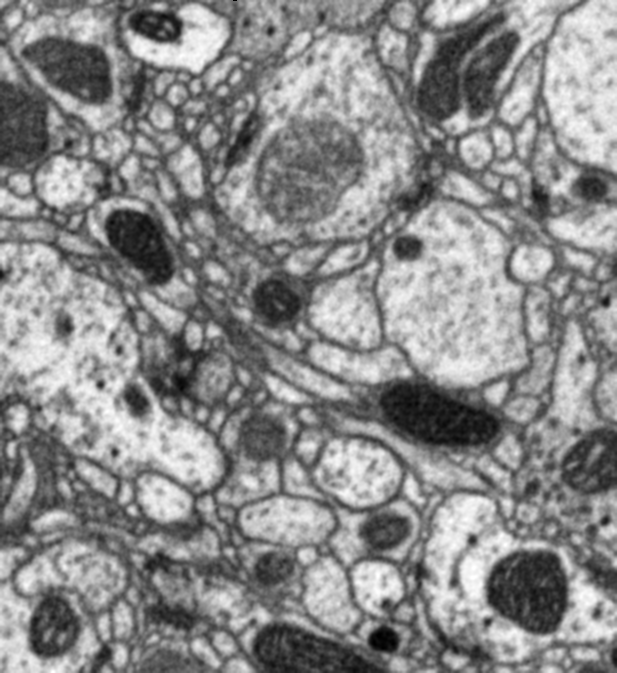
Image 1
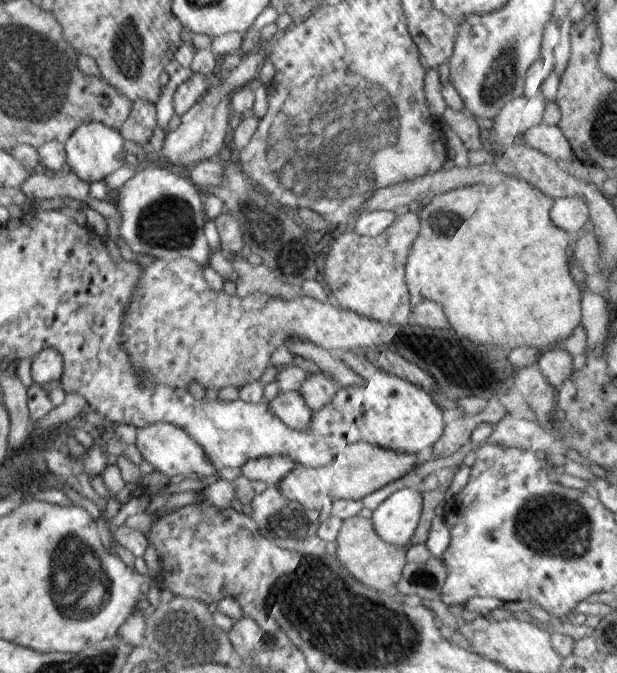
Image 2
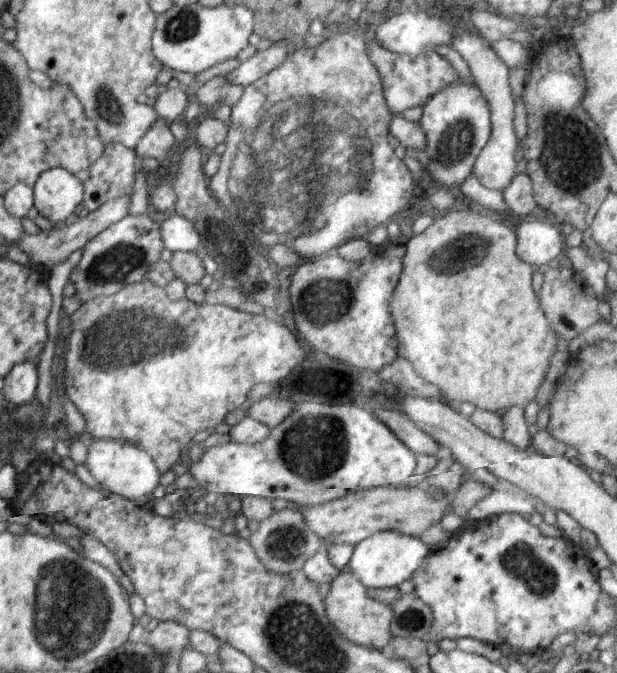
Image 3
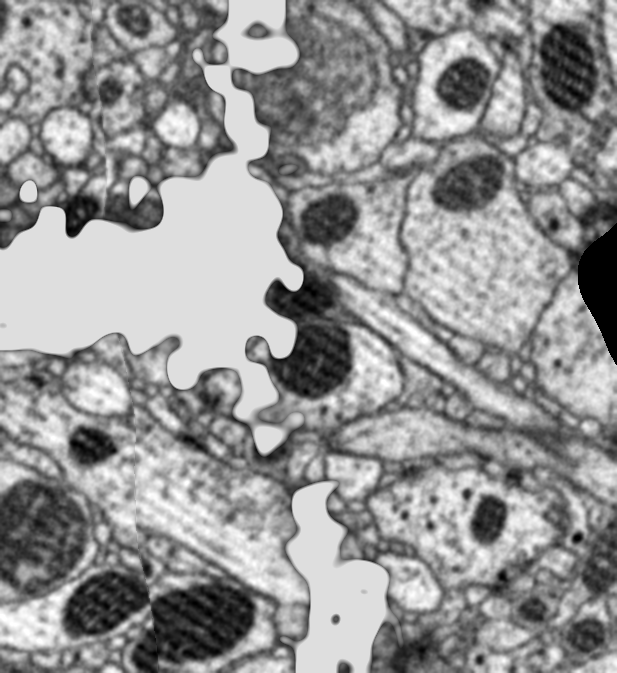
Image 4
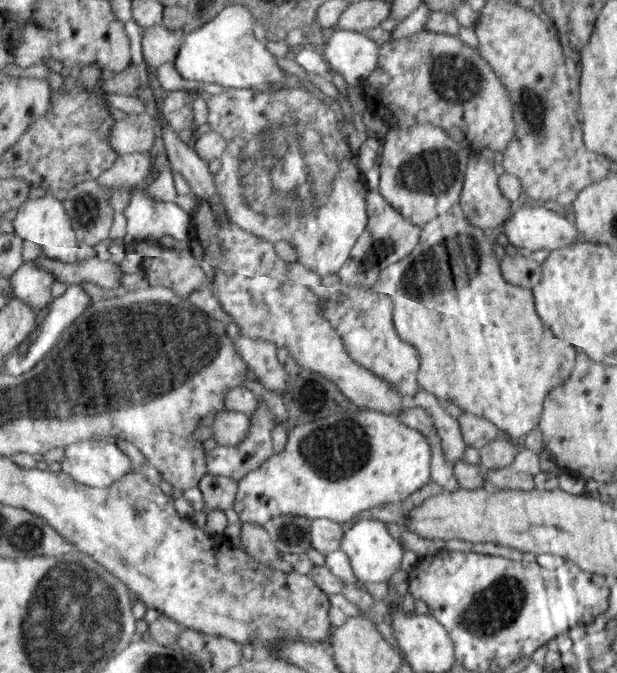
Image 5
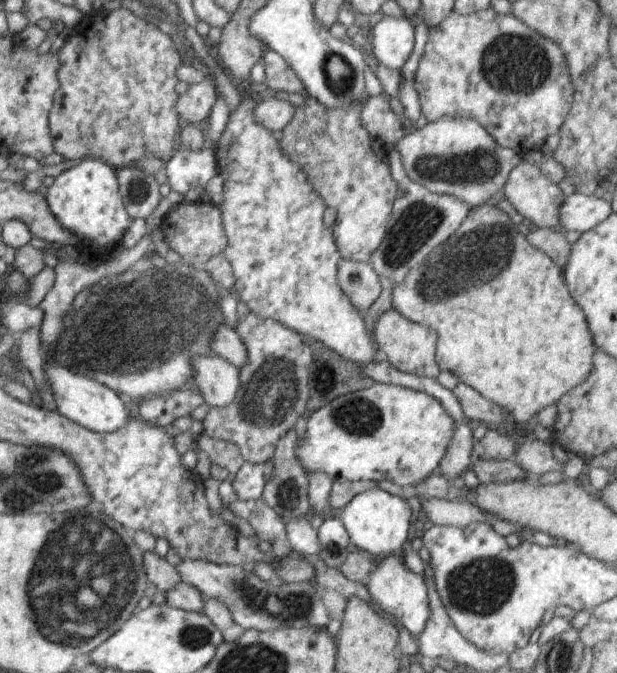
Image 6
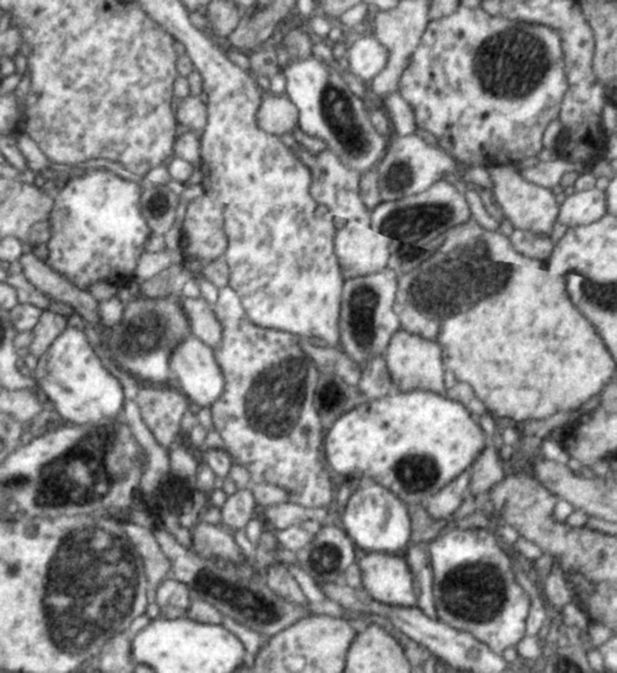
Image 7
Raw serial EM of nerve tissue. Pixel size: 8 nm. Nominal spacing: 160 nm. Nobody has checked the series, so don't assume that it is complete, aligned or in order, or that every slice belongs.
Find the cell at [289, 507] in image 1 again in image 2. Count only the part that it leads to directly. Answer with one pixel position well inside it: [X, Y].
[352, 473]

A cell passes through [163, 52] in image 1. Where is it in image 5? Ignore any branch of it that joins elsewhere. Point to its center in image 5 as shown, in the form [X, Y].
[224, 52]

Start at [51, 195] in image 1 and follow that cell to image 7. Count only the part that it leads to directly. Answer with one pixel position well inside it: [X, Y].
[97, 233]

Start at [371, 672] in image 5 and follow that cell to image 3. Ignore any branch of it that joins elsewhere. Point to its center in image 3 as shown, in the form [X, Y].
[367, 623]

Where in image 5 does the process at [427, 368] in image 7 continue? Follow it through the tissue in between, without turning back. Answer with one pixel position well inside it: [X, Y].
[365, 320]

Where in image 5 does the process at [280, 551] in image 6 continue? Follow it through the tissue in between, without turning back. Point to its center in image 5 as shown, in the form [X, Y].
[255, 541]

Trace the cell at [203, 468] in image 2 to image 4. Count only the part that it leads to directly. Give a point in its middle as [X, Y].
[94, 388]

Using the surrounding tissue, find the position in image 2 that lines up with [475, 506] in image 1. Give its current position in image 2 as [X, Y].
[509, 452]

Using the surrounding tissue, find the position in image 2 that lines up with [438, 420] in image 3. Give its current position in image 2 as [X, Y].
[472, 377]

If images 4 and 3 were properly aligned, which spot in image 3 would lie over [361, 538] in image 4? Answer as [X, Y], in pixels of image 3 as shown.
[395, 620]

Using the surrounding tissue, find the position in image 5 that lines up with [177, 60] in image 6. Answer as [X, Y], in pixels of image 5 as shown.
[126, 98]

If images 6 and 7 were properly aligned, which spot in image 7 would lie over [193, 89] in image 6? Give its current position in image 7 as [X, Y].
[183, 87]

